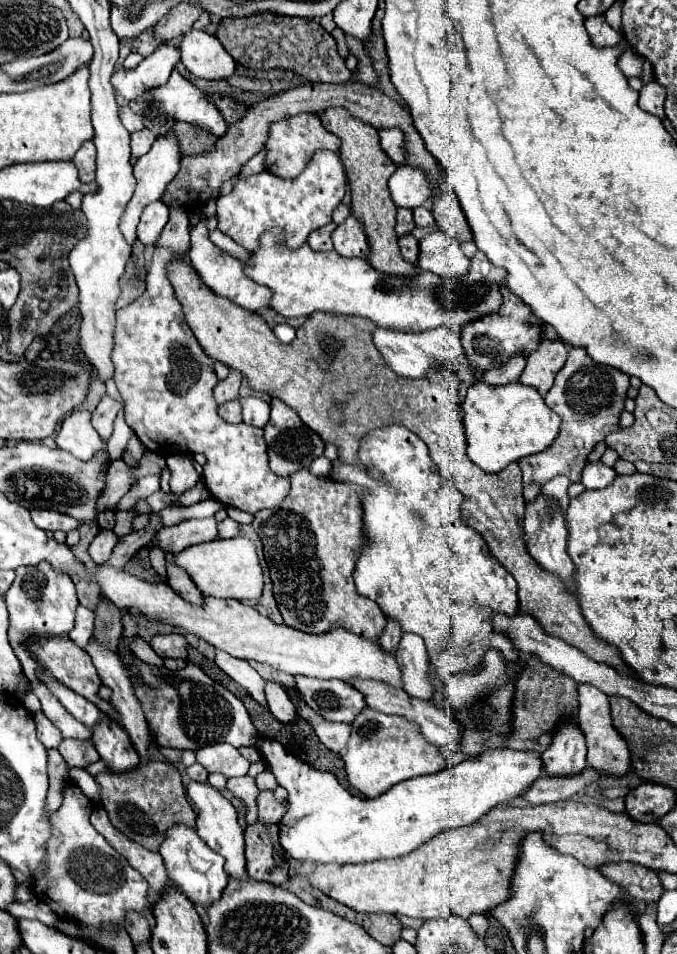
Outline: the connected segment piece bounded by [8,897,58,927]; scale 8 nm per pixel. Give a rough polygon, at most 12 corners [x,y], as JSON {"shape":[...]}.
{"shape":[[36,897],[12,903],[8,913],[16,919],[38,919],[54,927],[58,917]]}

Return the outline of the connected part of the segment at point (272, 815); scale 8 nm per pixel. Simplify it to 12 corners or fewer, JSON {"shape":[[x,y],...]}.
{"shape":[[260,791],[258,811],[266,823],[280,821],[284,805],[274,791]]}

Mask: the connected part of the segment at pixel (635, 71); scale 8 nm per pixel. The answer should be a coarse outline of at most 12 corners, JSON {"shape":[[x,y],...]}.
{"shape":[[626,49],[618,67],[626,77],[642,75],[642,57]]}

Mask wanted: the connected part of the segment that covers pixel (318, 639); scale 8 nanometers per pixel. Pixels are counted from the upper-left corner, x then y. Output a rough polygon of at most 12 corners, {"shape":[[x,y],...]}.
{"shape":[[108,565],[118,609],[180,625],[290,675],[402,687],[394,655],[334,629],[308,635],[234,599],[202,607]]}

